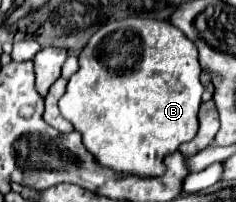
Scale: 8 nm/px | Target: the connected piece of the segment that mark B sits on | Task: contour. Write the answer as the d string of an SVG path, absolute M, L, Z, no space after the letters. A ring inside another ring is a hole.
M127 17L127 19L119 19L119 21L109 21L105 25L101 25L93 37L89 39L89 43L83 47L81 55L79 55L79 71L69 79L67 83L67 91L65 95L59 99L59 109L61 115L73 123L75 131L79 131L83 135L83 145L99 159L99 163L103 163L105 167L111 167L115 171L123 171L127 175L147 175L147 177L155 177L155 175L163 175L165 165L163 165L163 157L177 151L181 143L191 141L197 133L197 111L199 111L199 103L201 103L201 93L203 93L203 85L199 81L199 59L197 59L197 47L183 35L183 31L179 31L175 25L171 25L169 21L161 21L161 19L145 19L145 17Z

